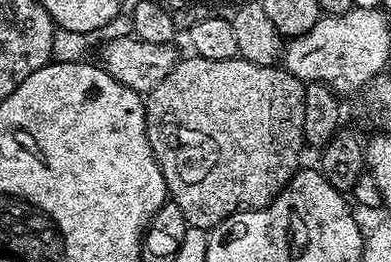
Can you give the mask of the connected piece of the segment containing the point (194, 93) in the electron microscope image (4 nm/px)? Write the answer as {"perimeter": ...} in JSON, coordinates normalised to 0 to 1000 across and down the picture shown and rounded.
{"perimeter":[[[614,214],[591,229],[481,218],[465,218],[450,237],[437,260],[437,275],[427,275],[427,290],[417,290],[417,305],[407,305],[407,321],[396,321],[396,336],[368,363],[371,500],[376,504],[376,534],[386,550],[386,580],[417,656],[430,752],[458,794],[458,809],[468,809],[468,824],[481,840],[486,863],[532,885],[570,840],[581,840],[581,824],[606,813],[609,802],[670,802],[673,790],[688,786],[708,760],[708,744],[739,706],[749,668],[760,660],[765,645],[760,615],[770,603],[770,557],[783,553],[775,519],[775,366],[780,363],[783,317],[754,294],[752,282],[742,282],[716,248],[642,244]]]}

